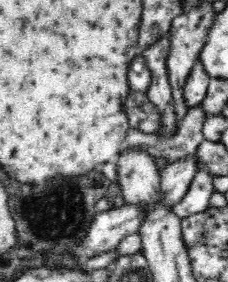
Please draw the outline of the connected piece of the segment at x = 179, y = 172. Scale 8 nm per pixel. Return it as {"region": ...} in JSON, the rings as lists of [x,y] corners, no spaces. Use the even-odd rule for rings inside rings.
{"region":[[[197,154],[186,159],[178,159],[162,169],[161,185],[162,202],[172,209],[186,196],[189,186],[198,172]]]}

